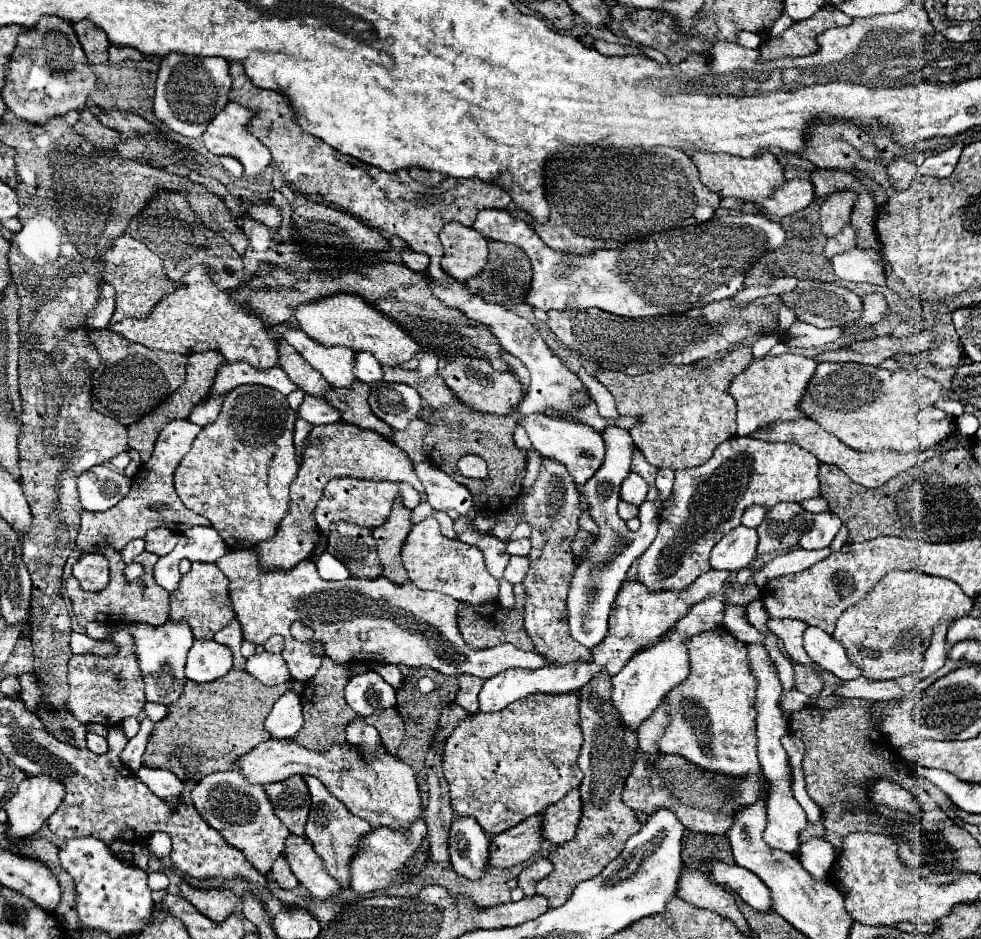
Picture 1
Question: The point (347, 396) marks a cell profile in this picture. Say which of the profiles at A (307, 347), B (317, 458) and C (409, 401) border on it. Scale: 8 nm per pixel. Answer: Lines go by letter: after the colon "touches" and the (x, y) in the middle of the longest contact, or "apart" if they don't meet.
A: touches (344, 387)
B: touches (366, 428)
C: touches (373, 412)

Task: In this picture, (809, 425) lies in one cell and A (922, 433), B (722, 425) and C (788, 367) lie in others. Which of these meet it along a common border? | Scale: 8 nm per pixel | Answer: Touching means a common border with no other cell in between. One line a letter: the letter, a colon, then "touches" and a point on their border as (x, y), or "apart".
A: touches (876, 449)
B: apart
C: touches (777, 421)

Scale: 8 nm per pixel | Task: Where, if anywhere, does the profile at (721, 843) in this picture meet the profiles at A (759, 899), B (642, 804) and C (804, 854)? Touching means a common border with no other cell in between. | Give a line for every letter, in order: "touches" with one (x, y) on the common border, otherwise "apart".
A: touches (720, 861)
B: touches (706, 832)
C: apart

